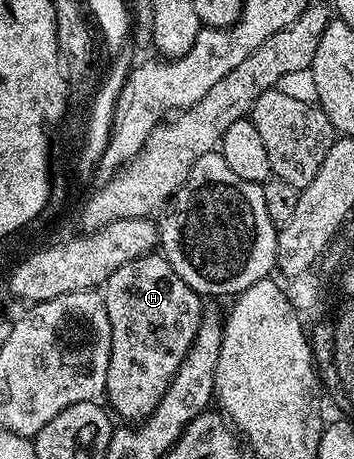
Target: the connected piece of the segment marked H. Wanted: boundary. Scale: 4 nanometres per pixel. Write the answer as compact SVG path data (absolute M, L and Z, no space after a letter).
M162 255L138 257L125 263L125 267L117 267L117 271L113 271L113 275L109 275L109 279L101 286L101 292L105 311L109 311L109 327L111 328L109 375L105 401L116 418L124 417L127 420L124 422L135 423L155 408L159 398L171 385L173 375L181 367L197 335L197 327L205 312L204 302L199 294L194 293L189 287L189 283L185 283L185 279L181 279L181 275L173 271L167 258Z

